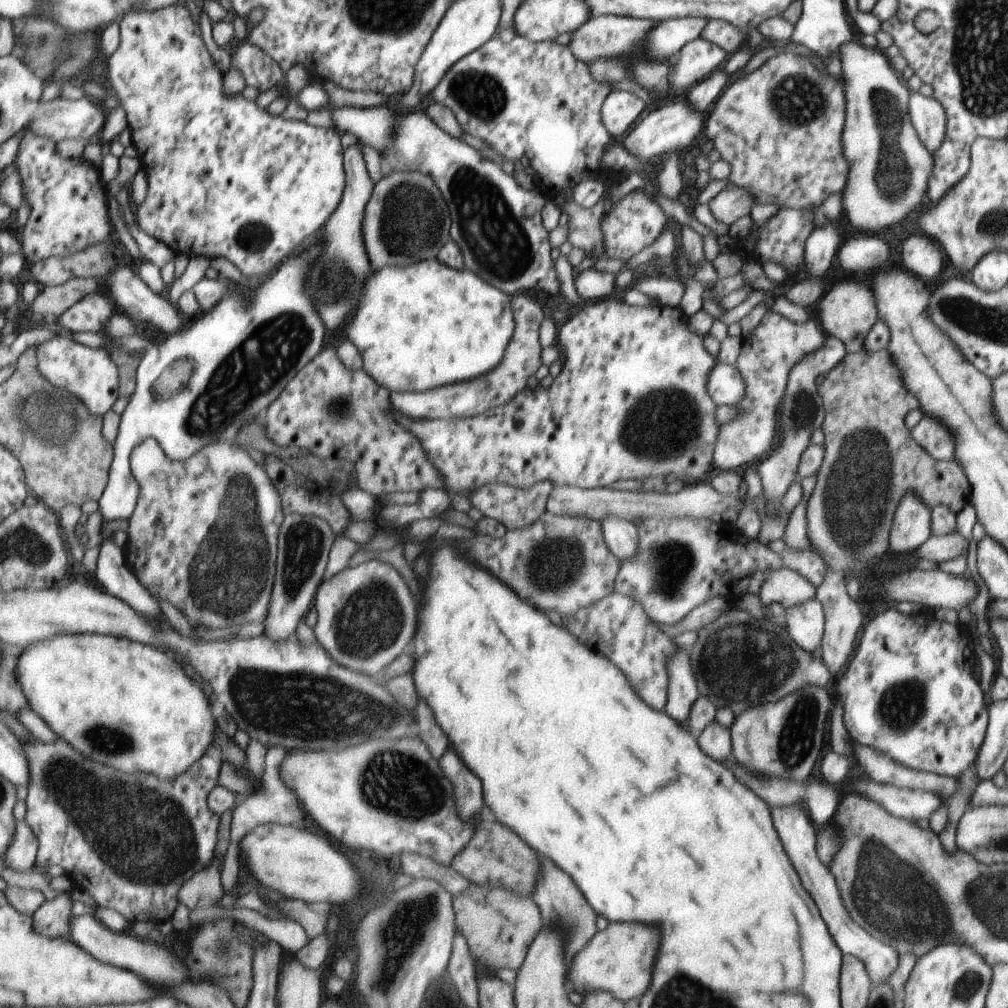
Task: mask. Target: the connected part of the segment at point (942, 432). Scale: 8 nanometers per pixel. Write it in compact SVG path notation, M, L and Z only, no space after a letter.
M923 418L912 428L915 441L922 445L935 460L938 461L956 461L957 444L954 435L942 424L938 418Z

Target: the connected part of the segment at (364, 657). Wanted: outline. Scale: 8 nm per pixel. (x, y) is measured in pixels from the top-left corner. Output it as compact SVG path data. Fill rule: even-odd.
M380 560L362 562L354 568L345 569L330 580L325 580L318 592L315 606L319 611L319 622L315 627L319 642L339 663L353 671L366 673L370 677L382 674L382 670L406 650L406 646L414 640L416 634L418 610L414 598L402 576L396 572L396 568Z

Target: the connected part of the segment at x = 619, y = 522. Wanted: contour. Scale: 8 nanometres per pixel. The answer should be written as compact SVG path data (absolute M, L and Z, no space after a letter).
M607 515L601 522L606 538L606 544L620 561L629 559L635 555L637 548L637 528L638 525L632 521L620 519L615 515Z

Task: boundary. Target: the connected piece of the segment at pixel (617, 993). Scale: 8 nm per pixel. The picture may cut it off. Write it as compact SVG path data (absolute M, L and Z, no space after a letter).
M608 924L602 932L596 932L569 963L566 973L566 985L570 990L581 995L590 995L607 991L616 1000L626 1002L642 996L650 986L652 958L654 948L658 950L660 934L652 926L642 924Z

